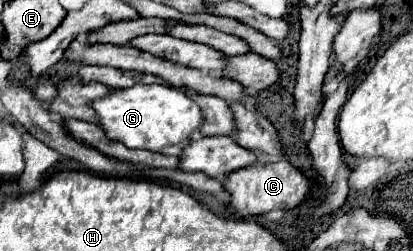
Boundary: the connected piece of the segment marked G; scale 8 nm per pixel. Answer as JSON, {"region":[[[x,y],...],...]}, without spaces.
{"region":[[[134,85],[130,89],[112,91],[108,97],[92,103],[98,115],[98,125],[106,131],[110,139],[122,141],[132,149],[148,149],[162,151],[166,145],[184,143],[190,139],[194,131],[198,131],[204,123],[202,109],[196,101],[192,101],[184,91],[170,85]]]}

